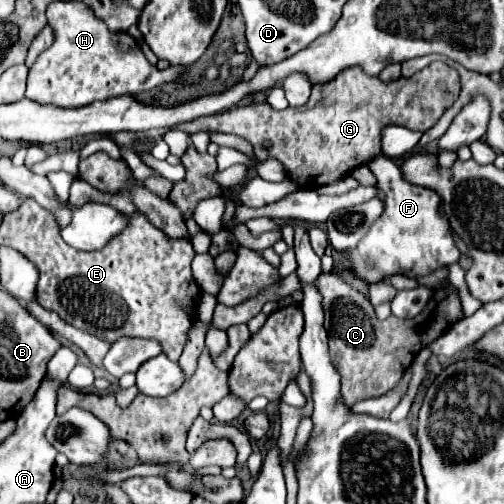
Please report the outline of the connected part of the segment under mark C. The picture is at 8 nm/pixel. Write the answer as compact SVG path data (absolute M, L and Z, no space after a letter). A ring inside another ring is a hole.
M324 273L318 277L318 291L324 297L324 327L330 337L330 359L342 377L340 397L346 407L356 401L388 393L400 381L418 351L438 339L442 329L446 329L452 321L462 319L458 295L450 285L436 289L426 311L422 311L416 319L394 319L392 315L386 321L378 321L368 297L354 291L338 275Z

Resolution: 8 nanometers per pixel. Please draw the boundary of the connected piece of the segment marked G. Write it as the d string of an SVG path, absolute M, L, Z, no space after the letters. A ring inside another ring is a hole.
M442 61L430 63L426 67L426 75L420 73L420 77L413 75L411 78L402 76L398 81L390 81L390 83L384 83L380 77L368 75L366 71L362 71L356 65L356 67L344 69L342 73L336 75L336 79L332 79L328 83L314 85L308 103L302 107L294 107L294 109L286 107L282 111L276 111L266 103L250 103L244 107L230 109L222 115L200 117L196 121L178 125L176 129L182 129L186 133L196 133L202 129L202 131L220 131L220 133L240 135L252 143L258 159L263 160L263 157L278 159L284 165L284 169L288 171L290 179L298 187L316 189L316 187L330 185L330 183L344 179L354 167L370 163L376 155L380 155L384 127L402 125L402 127L410 127L414 131L428 131L430 127L434 127L434 123L440 119L440 115L458 99L458 91L460 91L460 79L458 79L456 69L448 67ZM266 141L270 143L270 149L264 149L262 143L266 143Z

